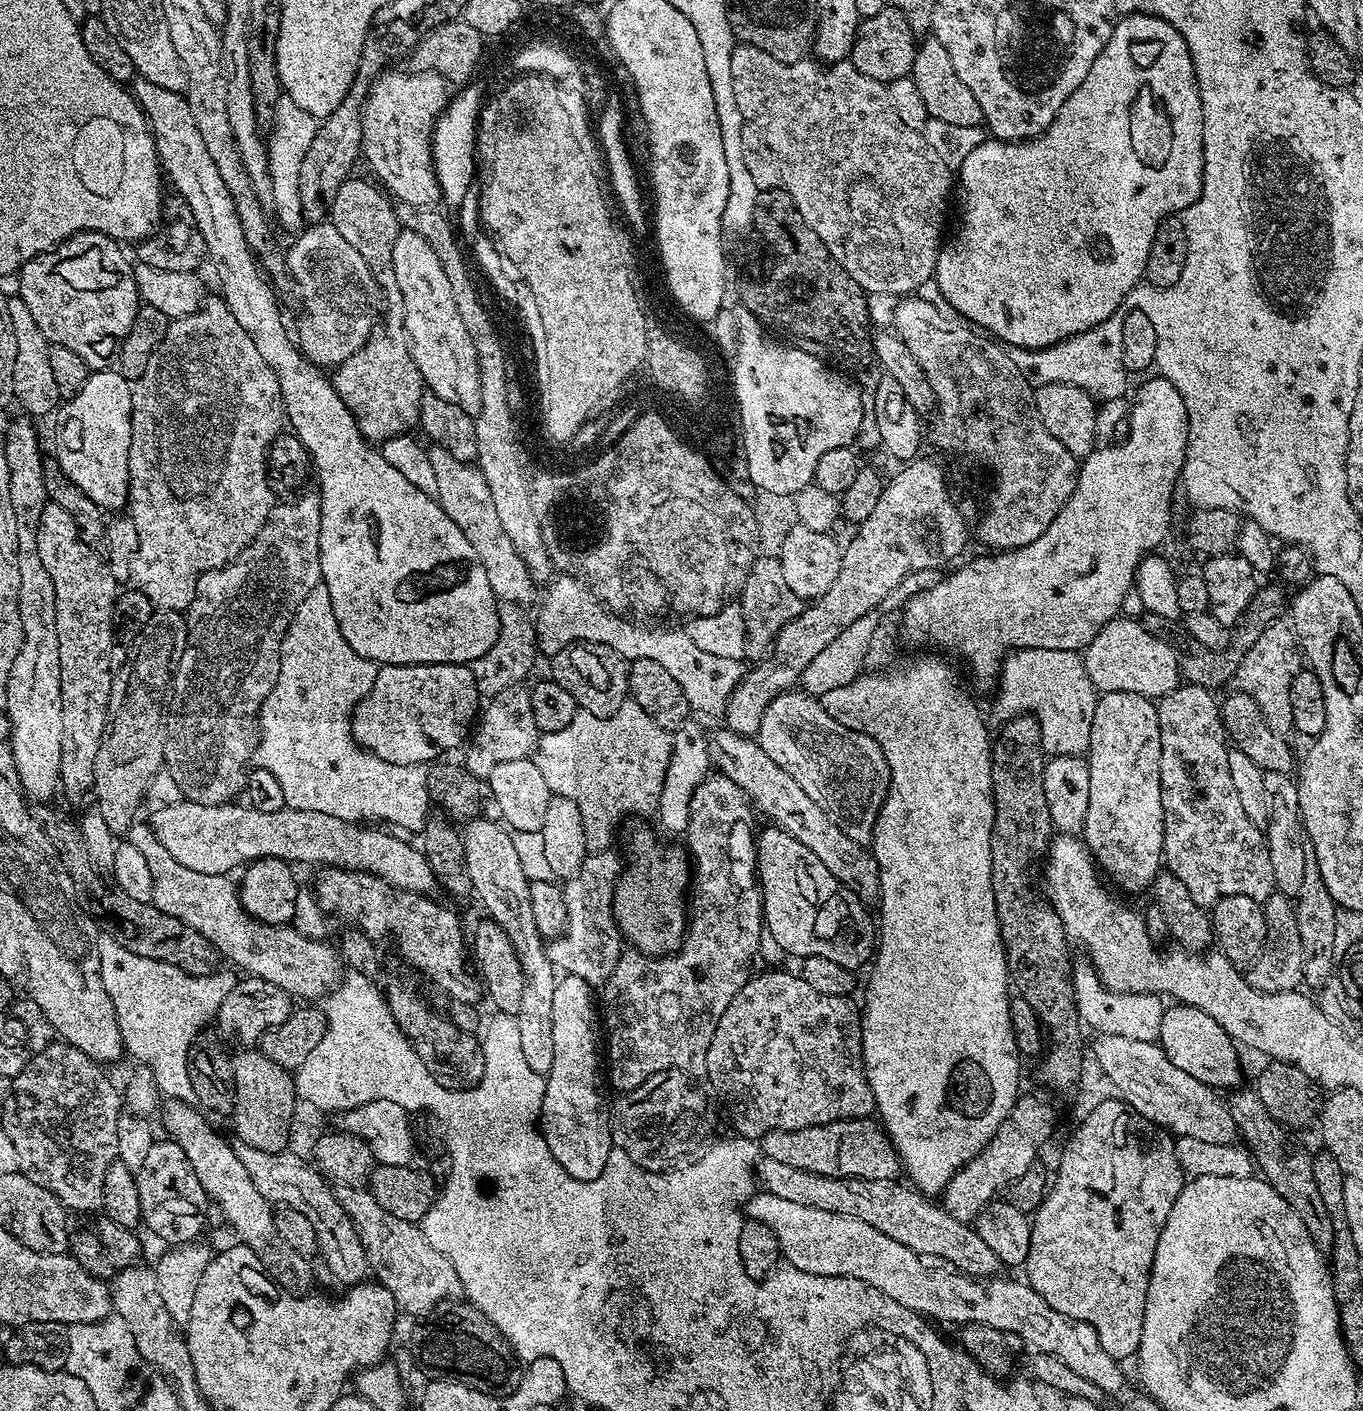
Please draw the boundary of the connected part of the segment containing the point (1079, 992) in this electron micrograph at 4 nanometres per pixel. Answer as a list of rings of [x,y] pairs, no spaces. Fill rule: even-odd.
[[[1077,963],[1072,969],[1072,985],[1076,991],[1076,1009],[1081,1021],[1085,1025],[1094,1023],[1092,1028],[1093,1033],[1096,1034],[1109,1032],[1119,1036],[1130,1036],[1135,1041],[1159,1041],[1159,1027],[1162,1026],[1162,1018],[1166,1009],[1165,1001],[1159,995],[1151,992],[1146,994],[1112,992],[1100,981],[1100,975],[1091,963],[1083,963]]]

